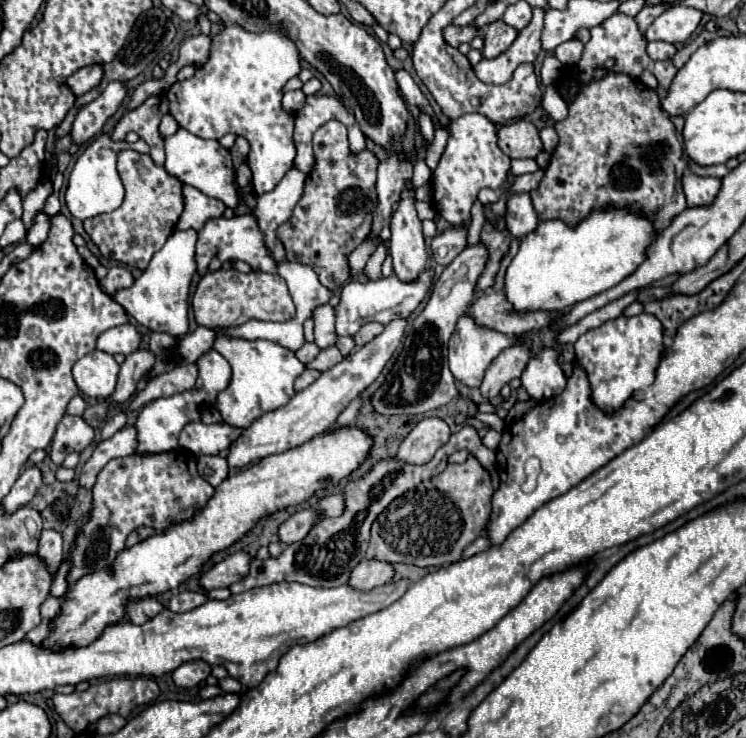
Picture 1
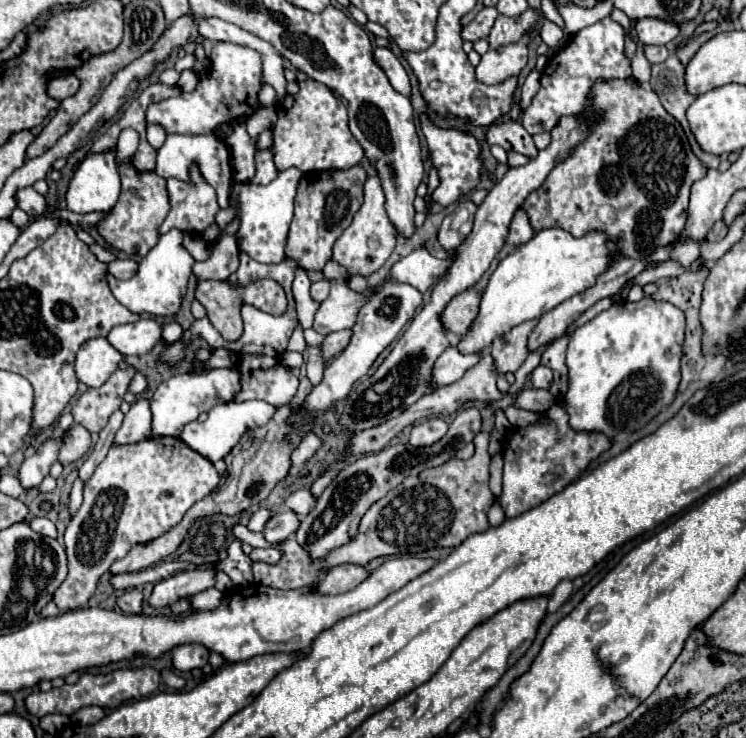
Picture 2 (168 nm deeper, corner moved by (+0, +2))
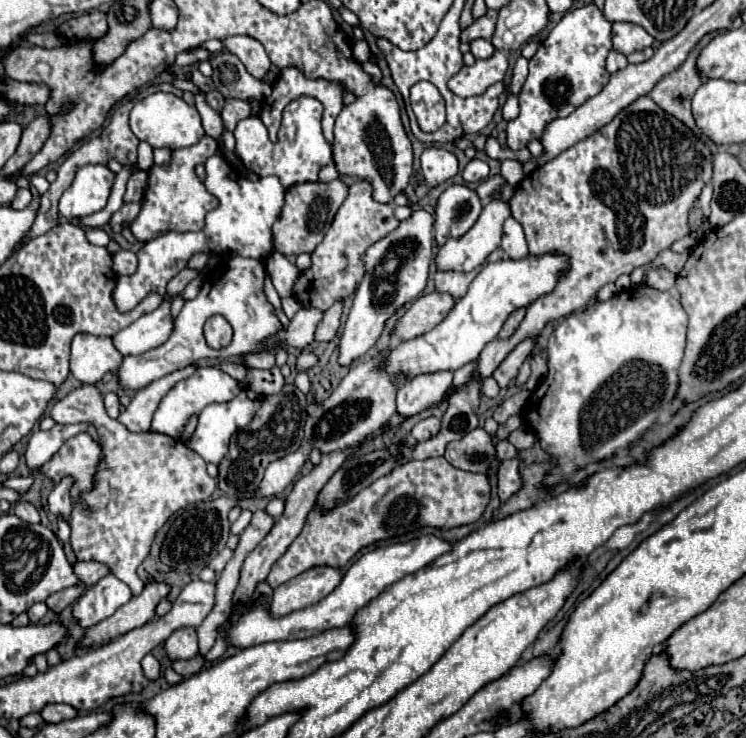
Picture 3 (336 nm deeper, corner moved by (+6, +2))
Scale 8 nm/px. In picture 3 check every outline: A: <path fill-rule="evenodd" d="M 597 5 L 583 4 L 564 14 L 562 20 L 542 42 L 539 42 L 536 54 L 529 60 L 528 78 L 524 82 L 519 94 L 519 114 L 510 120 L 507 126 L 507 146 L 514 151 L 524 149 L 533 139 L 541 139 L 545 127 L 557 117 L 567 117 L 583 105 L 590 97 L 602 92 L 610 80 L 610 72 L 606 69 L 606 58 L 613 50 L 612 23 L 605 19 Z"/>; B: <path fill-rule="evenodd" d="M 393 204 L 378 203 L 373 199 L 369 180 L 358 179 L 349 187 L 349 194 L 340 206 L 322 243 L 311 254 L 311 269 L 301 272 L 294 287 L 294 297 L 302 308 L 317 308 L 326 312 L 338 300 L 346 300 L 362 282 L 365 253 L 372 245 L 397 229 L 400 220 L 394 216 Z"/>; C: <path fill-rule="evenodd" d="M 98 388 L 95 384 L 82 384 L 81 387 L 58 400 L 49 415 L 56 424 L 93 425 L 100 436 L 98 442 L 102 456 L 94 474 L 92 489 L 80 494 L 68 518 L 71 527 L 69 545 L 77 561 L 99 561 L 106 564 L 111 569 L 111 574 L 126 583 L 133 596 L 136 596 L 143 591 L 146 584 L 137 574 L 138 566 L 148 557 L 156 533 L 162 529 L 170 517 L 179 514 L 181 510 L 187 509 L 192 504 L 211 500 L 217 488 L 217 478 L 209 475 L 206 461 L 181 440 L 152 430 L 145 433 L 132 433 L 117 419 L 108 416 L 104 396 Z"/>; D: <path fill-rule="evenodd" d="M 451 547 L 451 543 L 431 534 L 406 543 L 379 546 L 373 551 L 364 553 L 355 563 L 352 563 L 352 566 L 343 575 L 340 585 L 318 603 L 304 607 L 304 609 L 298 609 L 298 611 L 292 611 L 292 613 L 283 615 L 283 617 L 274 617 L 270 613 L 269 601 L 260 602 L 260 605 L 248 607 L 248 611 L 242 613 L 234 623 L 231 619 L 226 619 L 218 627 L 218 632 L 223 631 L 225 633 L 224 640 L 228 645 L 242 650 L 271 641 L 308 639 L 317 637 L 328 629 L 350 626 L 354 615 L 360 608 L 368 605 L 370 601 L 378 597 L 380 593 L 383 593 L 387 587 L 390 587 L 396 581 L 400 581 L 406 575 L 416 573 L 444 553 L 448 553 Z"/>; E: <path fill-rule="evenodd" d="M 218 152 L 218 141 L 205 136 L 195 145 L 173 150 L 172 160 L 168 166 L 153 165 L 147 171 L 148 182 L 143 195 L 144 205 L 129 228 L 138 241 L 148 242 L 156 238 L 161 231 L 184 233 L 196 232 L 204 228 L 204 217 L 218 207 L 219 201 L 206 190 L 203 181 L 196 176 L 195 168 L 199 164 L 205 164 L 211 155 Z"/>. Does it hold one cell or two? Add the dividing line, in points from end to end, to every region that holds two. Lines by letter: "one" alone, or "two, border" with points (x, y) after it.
A: one
B: one
C: one
D: one
E: one

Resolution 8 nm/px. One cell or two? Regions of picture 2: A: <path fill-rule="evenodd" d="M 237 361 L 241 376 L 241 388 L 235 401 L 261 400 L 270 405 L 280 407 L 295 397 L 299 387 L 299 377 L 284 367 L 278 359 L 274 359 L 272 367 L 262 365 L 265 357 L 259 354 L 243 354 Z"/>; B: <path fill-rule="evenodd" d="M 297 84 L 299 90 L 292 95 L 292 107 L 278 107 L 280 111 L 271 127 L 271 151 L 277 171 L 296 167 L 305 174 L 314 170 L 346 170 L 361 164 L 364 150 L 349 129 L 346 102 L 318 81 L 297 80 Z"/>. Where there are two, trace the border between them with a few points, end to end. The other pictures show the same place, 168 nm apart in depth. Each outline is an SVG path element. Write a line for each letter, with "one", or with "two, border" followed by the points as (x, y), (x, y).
A: one
B: one

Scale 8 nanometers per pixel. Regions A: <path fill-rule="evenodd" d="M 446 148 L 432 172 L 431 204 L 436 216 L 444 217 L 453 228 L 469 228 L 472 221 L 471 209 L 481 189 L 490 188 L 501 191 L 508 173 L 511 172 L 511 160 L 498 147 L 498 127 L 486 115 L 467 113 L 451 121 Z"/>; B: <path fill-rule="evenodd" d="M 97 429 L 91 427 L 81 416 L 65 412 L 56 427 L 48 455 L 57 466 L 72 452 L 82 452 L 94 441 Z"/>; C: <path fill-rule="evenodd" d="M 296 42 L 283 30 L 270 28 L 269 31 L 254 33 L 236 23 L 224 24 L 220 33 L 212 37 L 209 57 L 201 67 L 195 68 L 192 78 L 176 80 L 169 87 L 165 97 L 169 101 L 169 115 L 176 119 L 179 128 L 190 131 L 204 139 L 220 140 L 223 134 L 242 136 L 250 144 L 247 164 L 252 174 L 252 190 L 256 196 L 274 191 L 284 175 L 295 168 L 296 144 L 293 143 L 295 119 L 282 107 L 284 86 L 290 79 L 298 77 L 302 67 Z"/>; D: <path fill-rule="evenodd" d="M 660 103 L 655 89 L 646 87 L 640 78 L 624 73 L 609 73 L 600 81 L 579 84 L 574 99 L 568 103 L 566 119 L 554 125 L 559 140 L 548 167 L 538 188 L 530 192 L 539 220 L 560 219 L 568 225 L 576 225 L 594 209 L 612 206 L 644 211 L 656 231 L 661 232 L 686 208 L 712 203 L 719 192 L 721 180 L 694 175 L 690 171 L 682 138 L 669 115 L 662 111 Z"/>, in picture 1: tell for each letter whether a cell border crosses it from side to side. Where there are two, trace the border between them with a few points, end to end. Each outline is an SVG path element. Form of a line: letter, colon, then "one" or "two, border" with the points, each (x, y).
A: one
B: one
C: one
D: two, border (687, 166), (683, 170), (680, 182), (685, 201), (689, 206)

